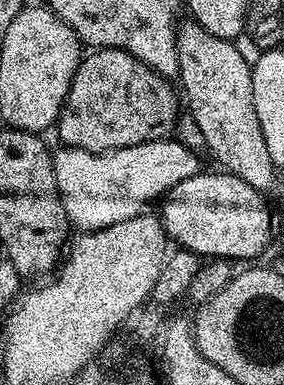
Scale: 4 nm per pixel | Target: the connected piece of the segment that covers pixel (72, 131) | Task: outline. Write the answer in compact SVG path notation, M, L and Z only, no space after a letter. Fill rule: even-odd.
M94 48L91 49L89 53L90 55L87 53L85 57L81 59L78 70L75 73L75 78L71 82L71 87L68 88L68 94L66 102L63 104L62 113L59 115L56 123L58 138L62 141L61 145L63 147L71 146L72 148L80 148L92 152L93 154L103 154L109 150L119 150L120 148L128 148L129 146L135 146L136 144L155 142L161 138L169 139L174 133L174 126L178 123L178 115L180 113L180 107L178 107L179 95L176 93L176 90L176 95L174 95L174 90L170 87L173 85L171 85L167 79L160 77L152 68L148 68L148 64L136 60L136 56L132 56L123 50L99 50Z

